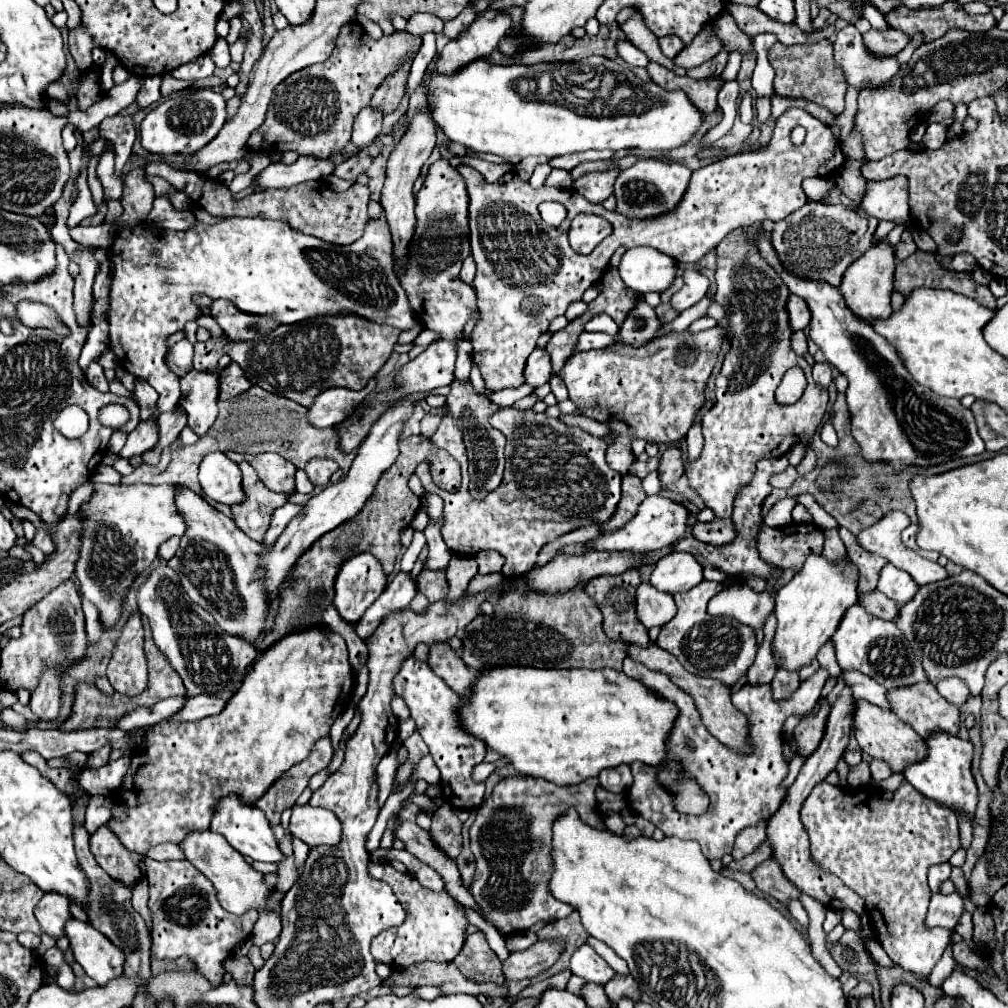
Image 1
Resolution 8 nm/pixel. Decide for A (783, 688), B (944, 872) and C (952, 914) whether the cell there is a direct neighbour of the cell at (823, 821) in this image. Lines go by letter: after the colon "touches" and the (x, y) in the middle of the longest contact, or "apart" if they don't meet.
A: apart
B: touches (927, 874)
C: touches (926, 915)

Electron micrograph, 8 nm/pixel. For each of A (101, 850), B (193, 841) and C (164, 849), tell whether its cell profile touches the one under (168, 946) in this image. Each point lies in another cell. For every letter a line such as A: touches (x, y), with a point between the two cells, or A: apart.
A: touches (143, 867)
B: touches (215, 891)
C: touches (164, 859)

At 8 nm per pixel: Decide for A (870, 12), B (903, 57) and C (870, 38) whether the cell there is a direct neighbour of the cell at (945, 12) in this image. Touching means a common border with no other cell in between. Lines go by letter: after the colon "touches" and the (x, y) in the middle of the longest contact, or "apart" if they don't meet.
A: touches (885, 20)
B: touches (920, 34)
C: touches (901, 31)

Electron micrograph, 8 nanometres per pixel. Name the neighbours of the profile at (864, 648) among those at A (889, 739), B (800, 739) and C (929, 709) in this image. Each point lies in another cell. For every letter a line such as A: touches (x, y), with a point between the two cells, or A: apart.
A: apart
B: apart
C: touches (908, 686)

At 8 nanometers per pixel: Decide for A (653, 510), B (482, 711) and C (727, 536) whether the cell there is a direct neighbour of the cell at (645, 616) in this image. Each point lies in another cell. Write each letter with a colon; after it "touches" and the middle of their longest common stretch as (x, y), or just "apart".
A: apart
B: apart
C: apart

